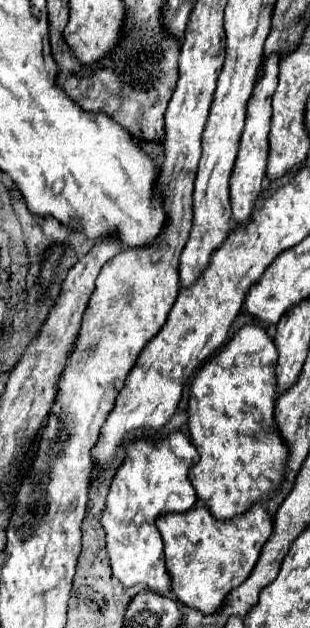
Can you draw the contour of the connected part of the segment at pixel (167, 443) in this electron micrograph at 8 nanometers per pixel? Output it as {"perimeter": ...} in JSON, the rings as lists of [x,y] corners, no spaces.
{"perimeter":[[[173,431],[161,441],[137,439],[127,445],[127,455],[113,475],[101,517],[113,575],[125,587],[143,585],[155,593],[169,591],[171,577],[165,569],[163,541],[155,519],[163,513],[187,511],[195,505],[197,495],[189,481],[189,469],[195,461],[199,461],[199,453],[181,431]]]}

